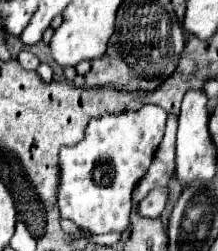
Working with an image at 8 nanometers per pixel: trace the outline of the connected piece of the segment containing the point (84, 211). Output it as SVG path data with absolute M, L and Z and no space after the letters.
M144 106L138 112L94 118L86 128L86 138L60 150L60 218L76 222L92 234L126 232L132 212L132 190L146 174L154 152L162 140L166 112L158 106Z

